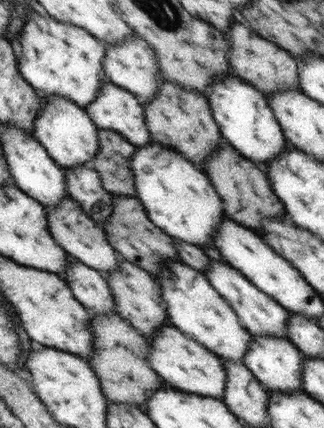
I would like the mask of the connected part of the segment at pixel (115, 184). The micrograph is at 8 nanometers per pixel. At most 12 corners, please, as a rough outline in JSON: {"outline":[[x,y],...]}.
{"outline":[[99,129],[101,150],[89,166],[111,194],[136,196],[137,147]]}

